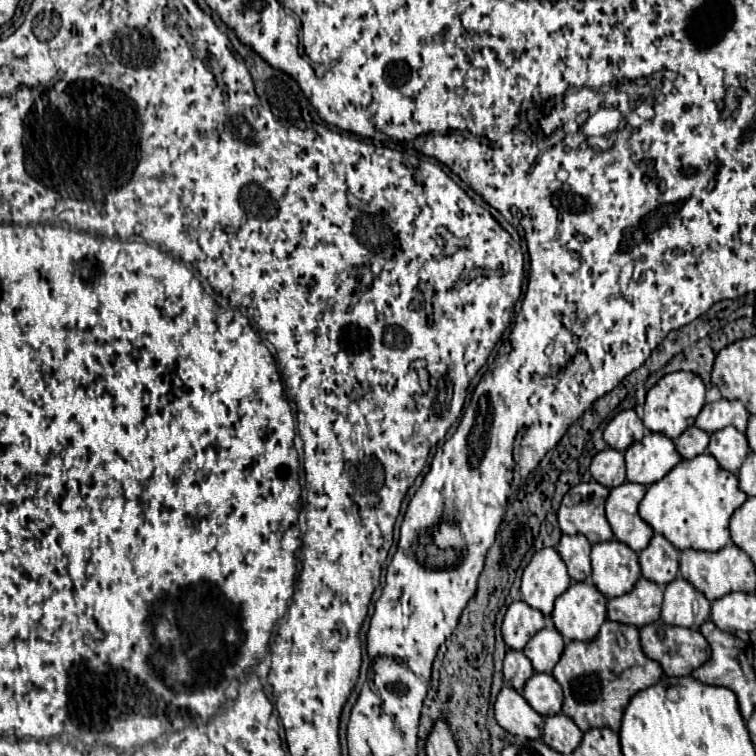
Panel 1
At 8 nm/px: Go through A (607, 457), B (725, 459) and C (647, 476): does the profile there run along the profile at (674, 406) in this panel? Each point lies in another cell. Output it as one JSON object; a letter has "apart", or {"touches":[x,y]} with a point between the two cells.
{"A":"apart","B":"apart","C":{"touches":[660,432]}}

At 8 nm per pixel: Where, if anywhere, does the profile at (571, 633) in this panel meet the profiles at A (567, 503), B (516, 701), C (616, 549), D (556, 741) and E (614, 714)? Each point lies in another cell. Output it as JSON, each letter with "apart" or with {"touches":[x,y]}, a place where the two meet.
{"A":"apart","B":"apart","C":{"touches":[597,589]},"D":"apart","E":{"touches":[592,638]}}

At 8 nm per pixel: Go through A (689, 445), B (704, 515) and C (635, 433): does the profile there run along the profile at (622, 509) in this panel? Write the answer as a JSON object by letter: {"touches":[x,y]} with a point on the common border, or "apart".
{"A":"apart","B":{"touches":[639,513]},"C":"apart"}

